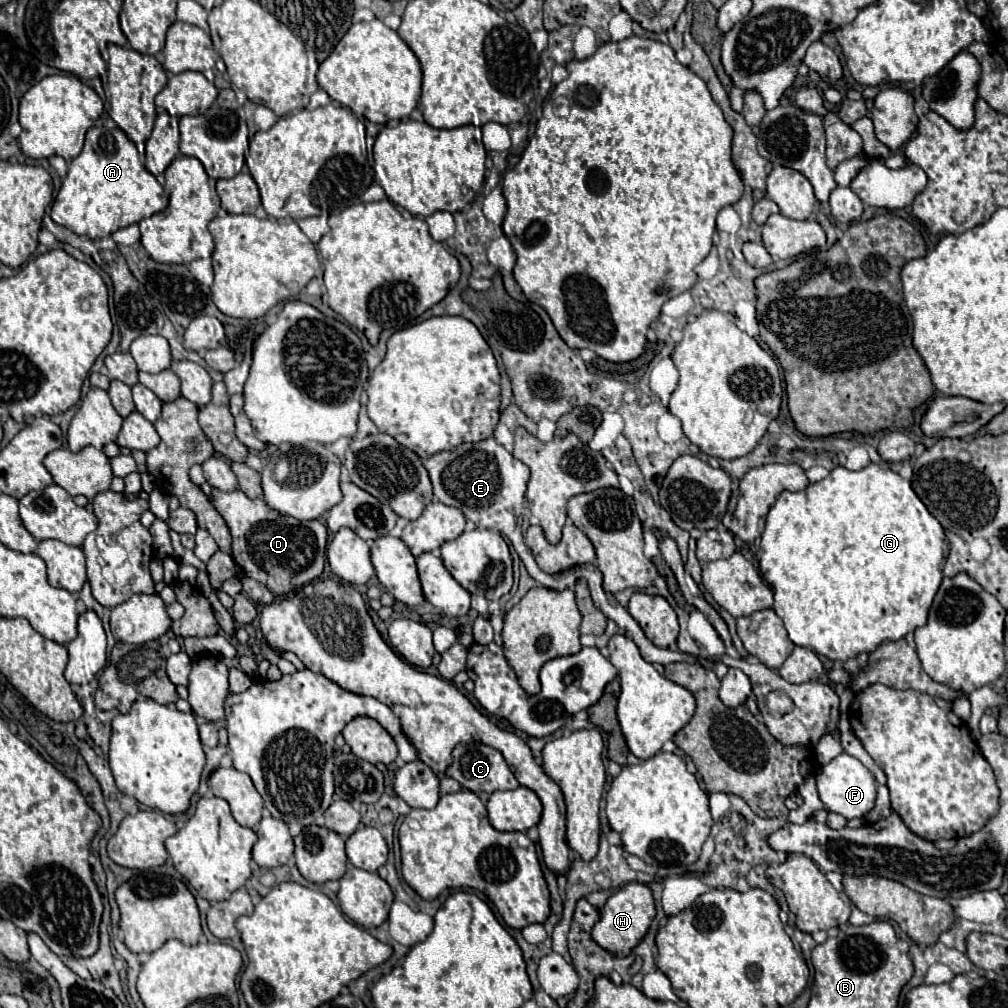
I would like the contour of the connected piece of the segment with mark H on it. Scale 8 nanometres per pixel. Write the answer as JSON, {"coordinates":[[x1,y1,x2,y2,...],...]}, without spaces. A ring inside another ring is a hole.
{"coordinates":[[629,883,607,899,601,911,601,919,591,929,591,937,605,951,617,957,627,957,633,951,633,947,641,943,653,919,655,919,655,901,653,901,649,887,643,883]]}

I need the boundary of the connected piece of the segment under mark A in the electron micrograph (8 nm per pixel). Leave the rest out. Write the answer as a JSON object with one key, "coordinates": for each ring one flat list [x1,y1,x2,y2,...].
{"coordinates":[[91,127,87,131,83,151,69,164,67,176,63,179,59,195,51,207,51,219,57,225,63,225,77,235,87,235,91,239,99,239,99,237,109,237,117,229,129,227,133,223,139,223,145,217,151,217,151,215,165,210,168,203,169,199,167,199,163,187,145,169,143,161,137,155,135,143,119,127,115,127,115,129]]}

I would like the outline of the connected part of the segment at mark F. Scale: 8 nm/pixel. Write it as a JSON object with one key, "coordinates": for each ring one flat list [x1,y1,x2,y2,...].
{"coordinates":[[841,753,833,761,829,761,825,767,821,767,815,777,817,777,819,797,821,797,821,801,825,803,825,807,829,811,839,813,845,819,853,819,853,817,861,819,861,817,865,817,875,807,877,781,869,773,869,769,861,761,857,761,855,757,851,757,847,753]]}

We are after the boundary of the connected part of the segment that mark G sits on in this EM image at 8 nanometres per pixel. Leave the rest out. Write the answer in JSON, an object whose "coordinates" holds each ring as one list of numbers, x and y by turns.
{"coordinates":[[871,463,861,471,849,471,845,467,835,467,823,481,807,485,803,491,797,491,797,493,783,491,777,497,775,507,769,509,769,515,765,521,765,531,761,535,761,543,755,557,757,557,759,571,761,571,763,579,767,581,767,585,775,593,775,613,783,619,785,629,789,633,789,639,795,645,813,649,815,653,819,653,831,661,847,661,859,653,875,651,883,641,899,641,907,633,911,633,917,627,927,623,929,607,931,607,933,597,935,597,935,593,941,585,941,579,943,579,943,565,941,563,945,561,947,552,949,552,949,546,941,523,927,511,923,501,913,491,911,483,907,479,903,479,899,473,885,469,877,463]]}

